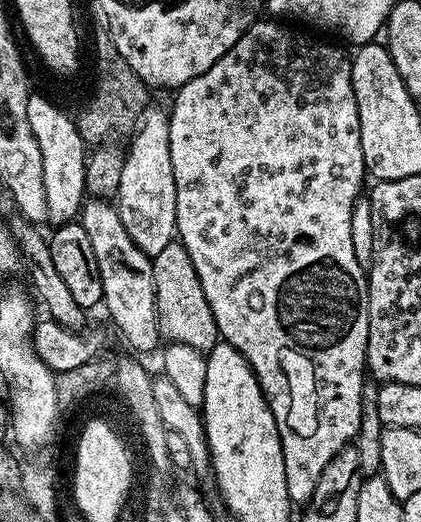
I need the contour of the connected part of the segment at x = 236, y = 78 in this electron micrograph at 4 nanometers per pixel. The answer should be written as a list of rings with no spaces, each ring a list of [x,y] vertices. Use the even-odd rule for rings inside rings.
[[[268,22],[272,23],[253,23],[250,30],[209,71],[186,81],[175,92],[176,100],[170,106],[168,116],[170,165],[174,165],[178,242],[184,246],[186,253],[190,253],[190,261],[194,261],[194,270],[198,272],[198,281],[202,281],[206,301],[210,301],[210,313],[214,313],[221,340],[246,357],[270,405],[270,413],[274,413],[286,465],[286,489],[293,504],[307,505],[312,502],[322,469],[326,469],[326,465],[330,465],[336,454],[349,446],[360,431],[360,402],[368,358],[368,276],[354,257],[351,214],[354,213],[357,199],[361,198],[360,186],[366,180],[366,172],[349,52],[332,43],[311,39],[292,27],[283,27],[280,24],[283,22]]]

